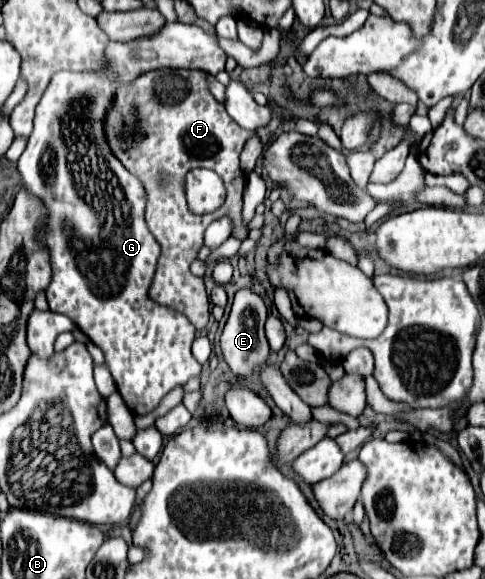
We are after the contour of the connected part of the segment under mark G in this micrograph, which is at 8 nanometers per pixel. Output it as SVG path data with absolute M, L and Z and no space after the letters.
M166 23L166 27L146 39L116 43L110 41L106 55L112 69L102 75L76 75L60 71L52 77L44 91L34 119L34 131L28 139L28 147L18 159L18 171L22 175L22 189L30 191L32 197L40 199L46 207L42 219L40 241L50 253L52 281L46 289L46 299L52 311L70 317L88 339L98 345L106 357L106 365L116 381L118 393L122 395L128 409L134 415L146 415L158 407L162 397L174 387L200 377L202 365L194 359L190 345L194 341L194 325L174 309L162 307L148 299L148 287L154 277L156 261L160 257L158 241L148 233L144 223L146 193L138 177L128 173L124 165L110 153L110 147L102 133L102 119L118 85L132 81L146 69L156 67L182 67L200 69L216 75L224 69L228 55L218 43L216 33L208 33L196 25Z

